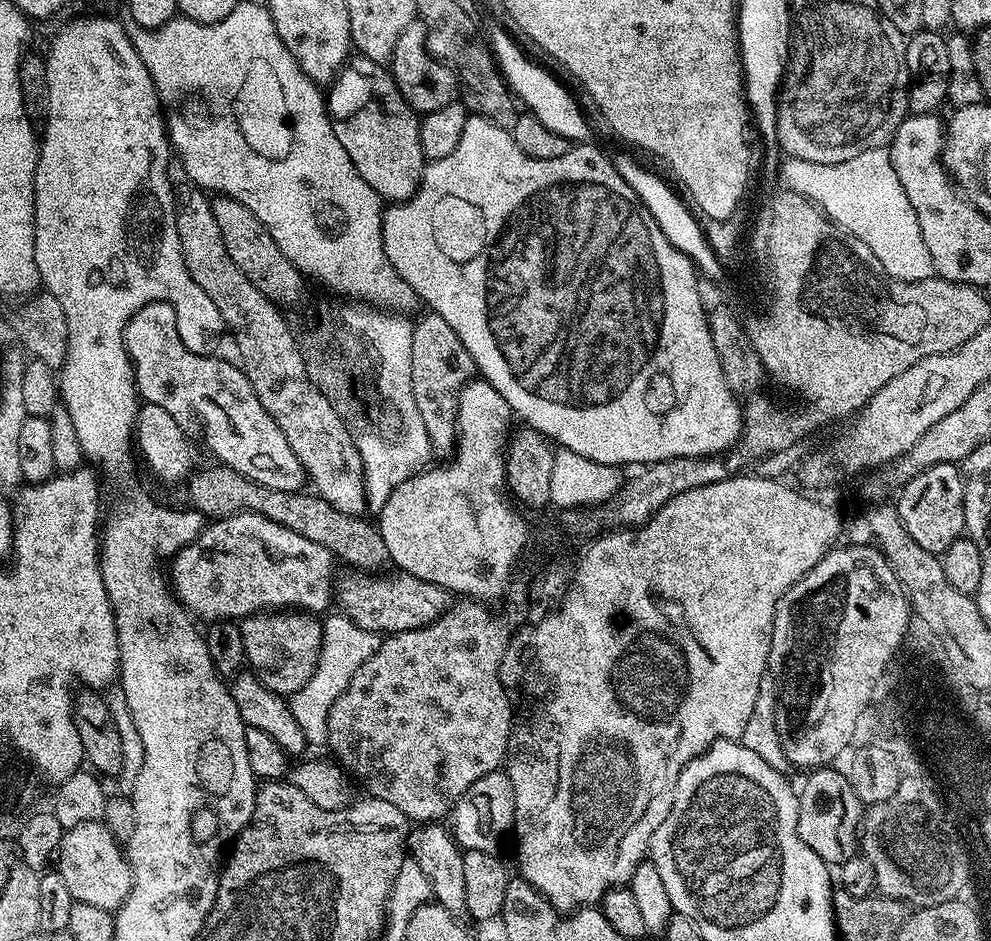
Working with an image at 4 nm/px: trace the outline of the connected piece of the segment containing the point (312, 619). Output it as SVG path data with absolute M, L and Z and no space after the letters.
M296 610L291 614L272 614L269 620L261 624L244 622L240 624L240 633L244 643L244 659L247 667L256 673L258 682L279 696L290 698L306 682L318 666L320 647L324 638L323 623L315 615Z

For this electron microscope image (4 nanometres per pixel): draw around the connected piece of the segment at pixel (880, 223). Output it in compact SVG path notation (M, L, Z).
M887 147L862 150L862 154L854 154L854 158L837 164L788 158L781 163L779 183L787 191L813 201L838 227L866 242L886 274L906 281L924 280L932 275L928 270L930 250L924 252L926 242L922 242L922 230L916 232L918 218L914 206L910 206L906 190L898 182Z

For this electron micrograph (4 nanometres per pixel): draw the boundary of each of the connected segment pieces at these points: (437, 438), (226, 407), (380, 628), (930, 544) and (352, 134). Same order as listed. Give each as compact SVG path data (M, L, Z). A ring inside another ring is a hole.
M431 310L425 313L420 321L411 325L408 369L412 383L412 401L416 407L415 415L422 422L428 440L432 443L433 453L448 454L453 451L456 442L458 398L464 385L473 379L476 363L474 358L470 358L470 350L462 346L462 338L458 338L458 334L454 334L454 329L446 323L446 318Z
M159 300L150 306L142 306L142 310L138 310L138 314L134 314L134 318L130 318L130 322L124 331L124 345L128 351L128 357L132 363L132 373L136 379L136 391L144 404L153 404L154 406L162 406L173 416L179 424L191 426L197 420L200 423L200 428L204 431L204 444L213 452L215 459L226 467L232 467L238 474L260 483L264 487L269 487L272 490L300 492L306 484L306 473L302 462L298 460L294 454L294 450L290 450L290 442L286 442L286 434L282 434L282 430L278 430L278 422L274 422L274 418L270 418L270 414L262 406L262 402L258 402L258 394L254 394L254 386L250 386L250 382L246 378L243 368L232 364L228 360L220 360L219 355L215 356L199 356L190 350L186 350L186 346L182 342L182 338L178 334L178 326L176 325L176 312L171 304L166 300Z
M359 570L346 572L335 581L334 600L337 605L340 603L339 611L362 626L362 630L391 634L424 628L450 607L450 593L445 588L405 572L396 570L393 576L372 575Z
M957 465L930 466L930 470L922 470L922 474L907 480L899 491L900 497L894 500L896 514L902 526L906 526L906 534L910 534L922 550L943 554L959 536L965 535L964 477Z
M359 54L353 55L327 89L326 103L334 134L338 142L342 142L346 154L350 154L350 162L354 162L354 170L358 170L358 174L362 174L362 178L370 182L372 189L380 195L381 201L409 200L420 184L420 174L424 171L426 163L420 141L421 117L402 98L391 71L385 65L375 64L370 58ZM356 100L364 100L364 104L356 108Z

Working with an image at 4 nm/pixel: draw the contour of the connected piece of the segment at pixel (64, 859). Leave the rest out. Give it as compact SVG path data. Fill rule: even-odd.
M99 820L78 822L78 826L65 828L54 864L62 874L73 900L99 906L107 912L115 913L116 909L121 908L132 889L132 868L128 865L125 849Z

